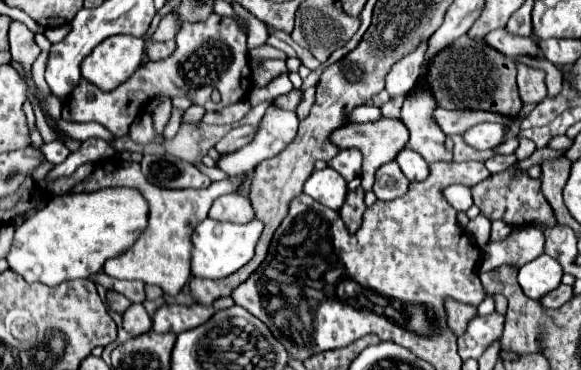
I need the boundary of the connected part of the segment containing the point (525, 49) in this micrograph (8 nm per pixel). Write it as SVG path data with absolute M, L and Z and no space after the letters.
M494 30L490 32L484 42L488 46L494 46L494 50L498 50L500 54L512 58L518 54L528 54L528 56L536 56L538 48L536 42L532 38L520 38L520 36L510 36L506 30Z

